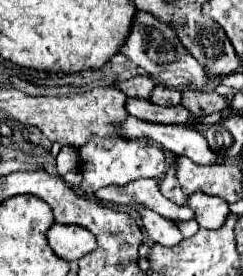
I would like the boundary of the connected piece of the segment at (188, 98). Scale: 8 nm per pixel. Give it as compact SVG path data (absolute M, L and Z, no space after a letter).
M185 88L183 90L183 100L181 104L189 110L191 118L187 124L197 124L197 120L201 116L219 112L219 110L227 110L227 98L219 96L217 92L209 92L209 90L193 90L193 88Z

